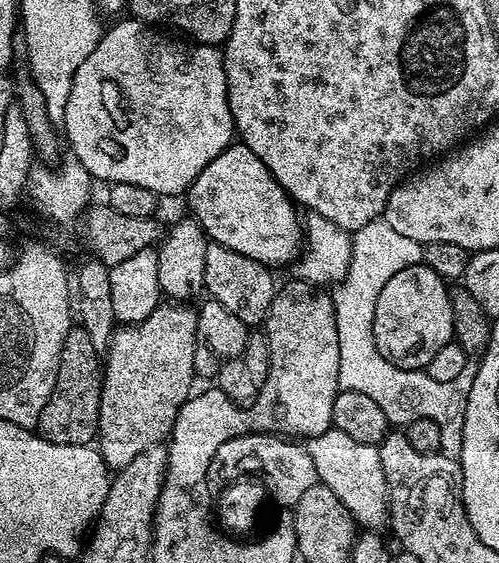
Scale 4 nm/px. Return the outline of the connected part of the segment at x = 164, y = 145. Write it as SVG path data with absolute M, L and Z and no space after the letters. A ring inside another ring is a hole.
M126 19L117 21L104 36L102 33L96 39L93 50L87 53L85 62L81 62L81 66L77 66L77 74L73 78L73 88L69 90L69 102L63 103L61 117L63 128L61 124L61 132L66 143L67 140L71 143L70 155L79 160L81 166L85 166L92 181L107 180L108 185L130 182L133 186L145 186L145 190L153 190L155 195L160 198L166 198L166 196L182 197L197 178L197 174L201 174L201 170L205 170L205 166L209 166L209 162L213 162L213 158L217 158L217 154L225 151L237 136L233 114L229 110L223 53L214 44L196 44L183 38L170 40L167 37L170 35L158 27L145 24L142 20Z

